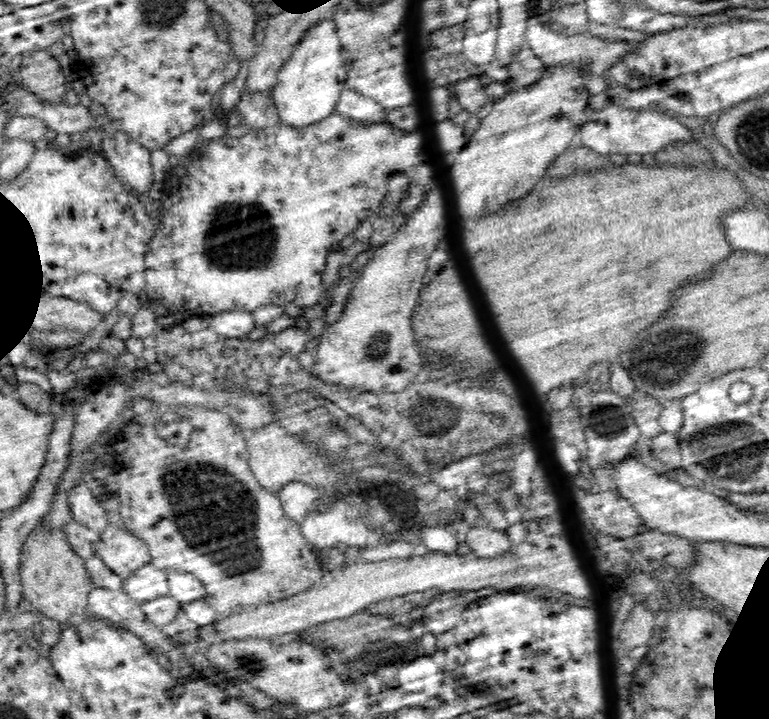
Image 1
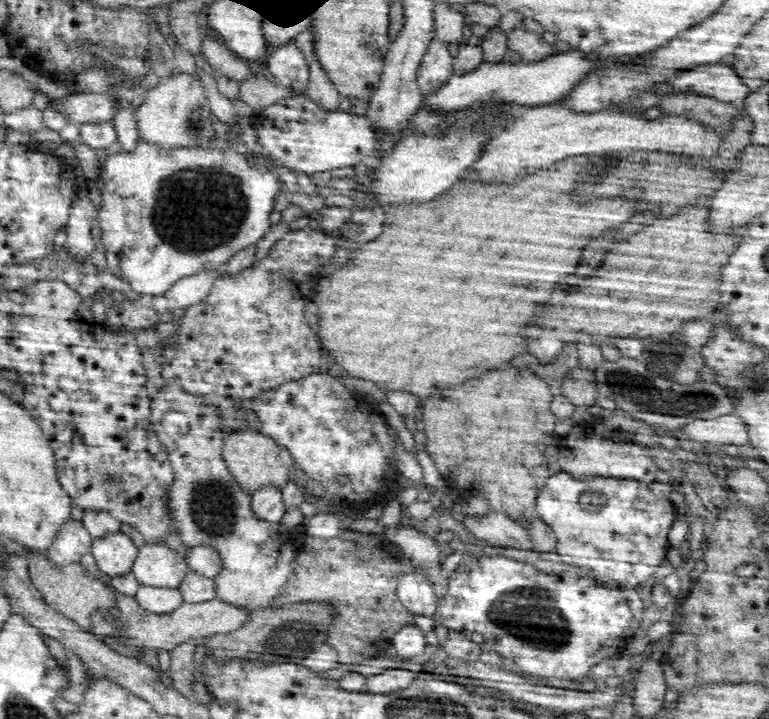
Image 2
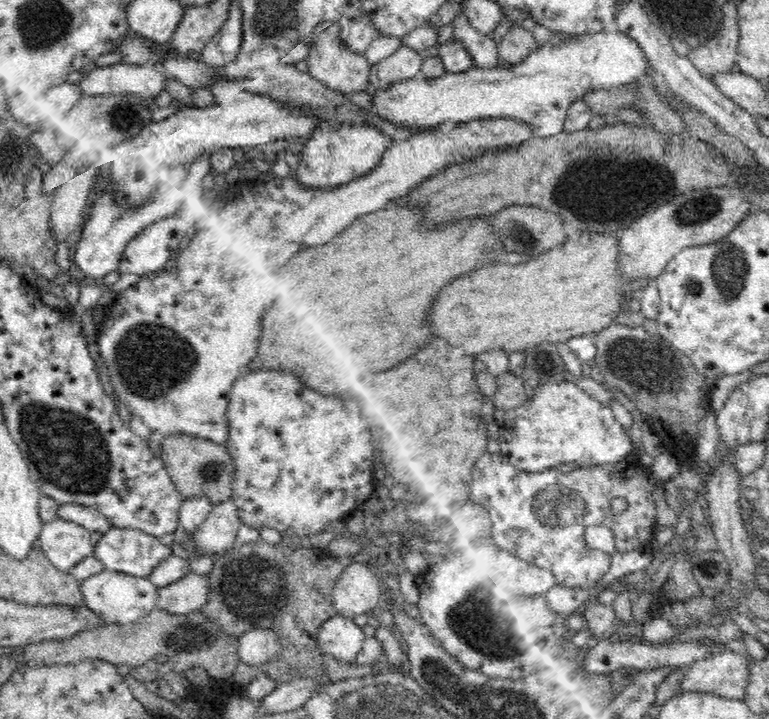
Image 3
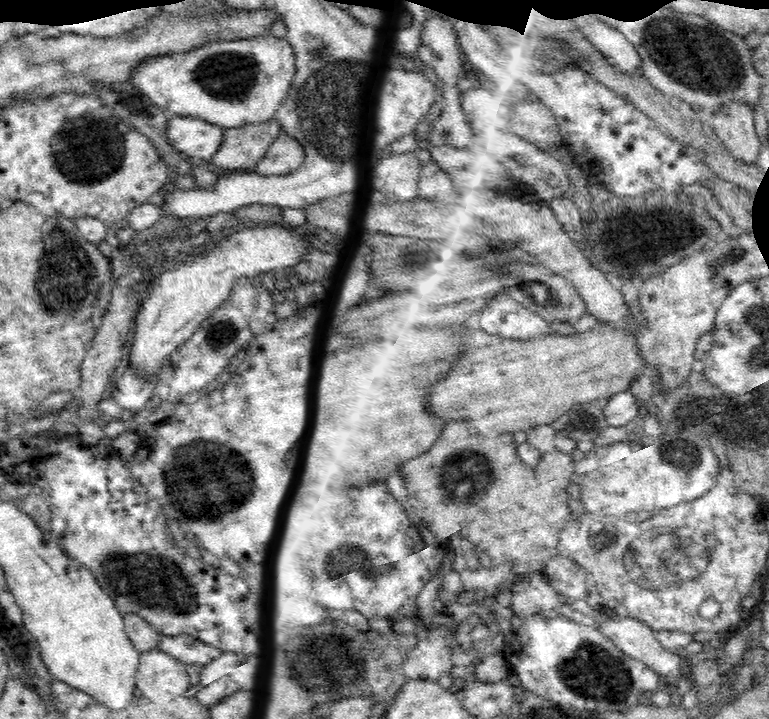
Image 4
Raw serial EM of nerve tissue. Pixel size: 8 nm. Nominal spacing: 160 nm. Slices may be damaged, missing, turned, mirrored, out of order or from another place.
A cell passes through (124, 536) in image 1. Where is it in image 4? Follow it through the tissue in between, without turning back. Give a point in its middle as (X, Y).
(164, 679)

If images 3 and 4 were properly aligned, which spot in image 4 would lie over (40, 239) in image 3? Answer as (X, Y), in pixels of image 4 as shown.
(87, 371)

